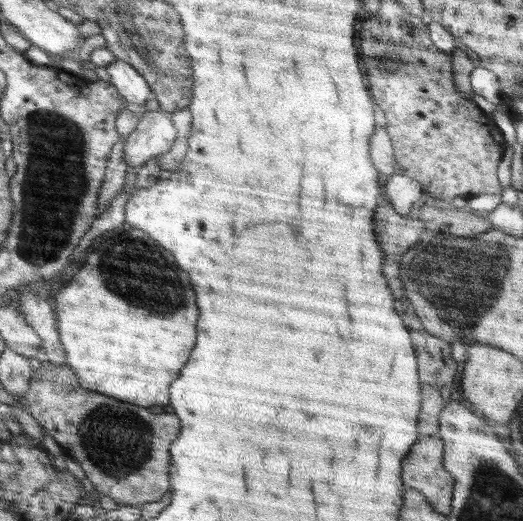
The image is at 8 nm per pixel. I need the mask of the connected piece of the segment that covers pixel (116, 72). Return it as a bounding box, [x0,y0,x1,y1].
[106,59,153,105]

